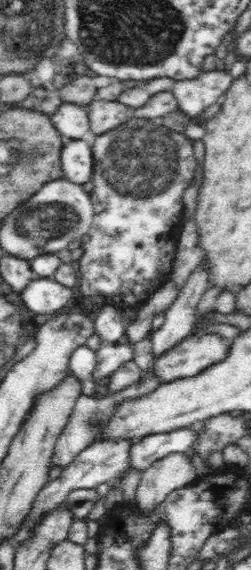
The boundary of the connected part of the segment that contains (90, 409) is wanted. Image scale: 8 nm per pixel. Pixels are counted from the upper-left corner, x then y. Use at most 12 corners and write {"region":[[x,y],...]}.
{"region":[[150,371],[144,383],[113,396],[78,397],[57,439],[51,468],[67,468],[94,435],[92,423],[108,421],[114,405],[159,385]]}

